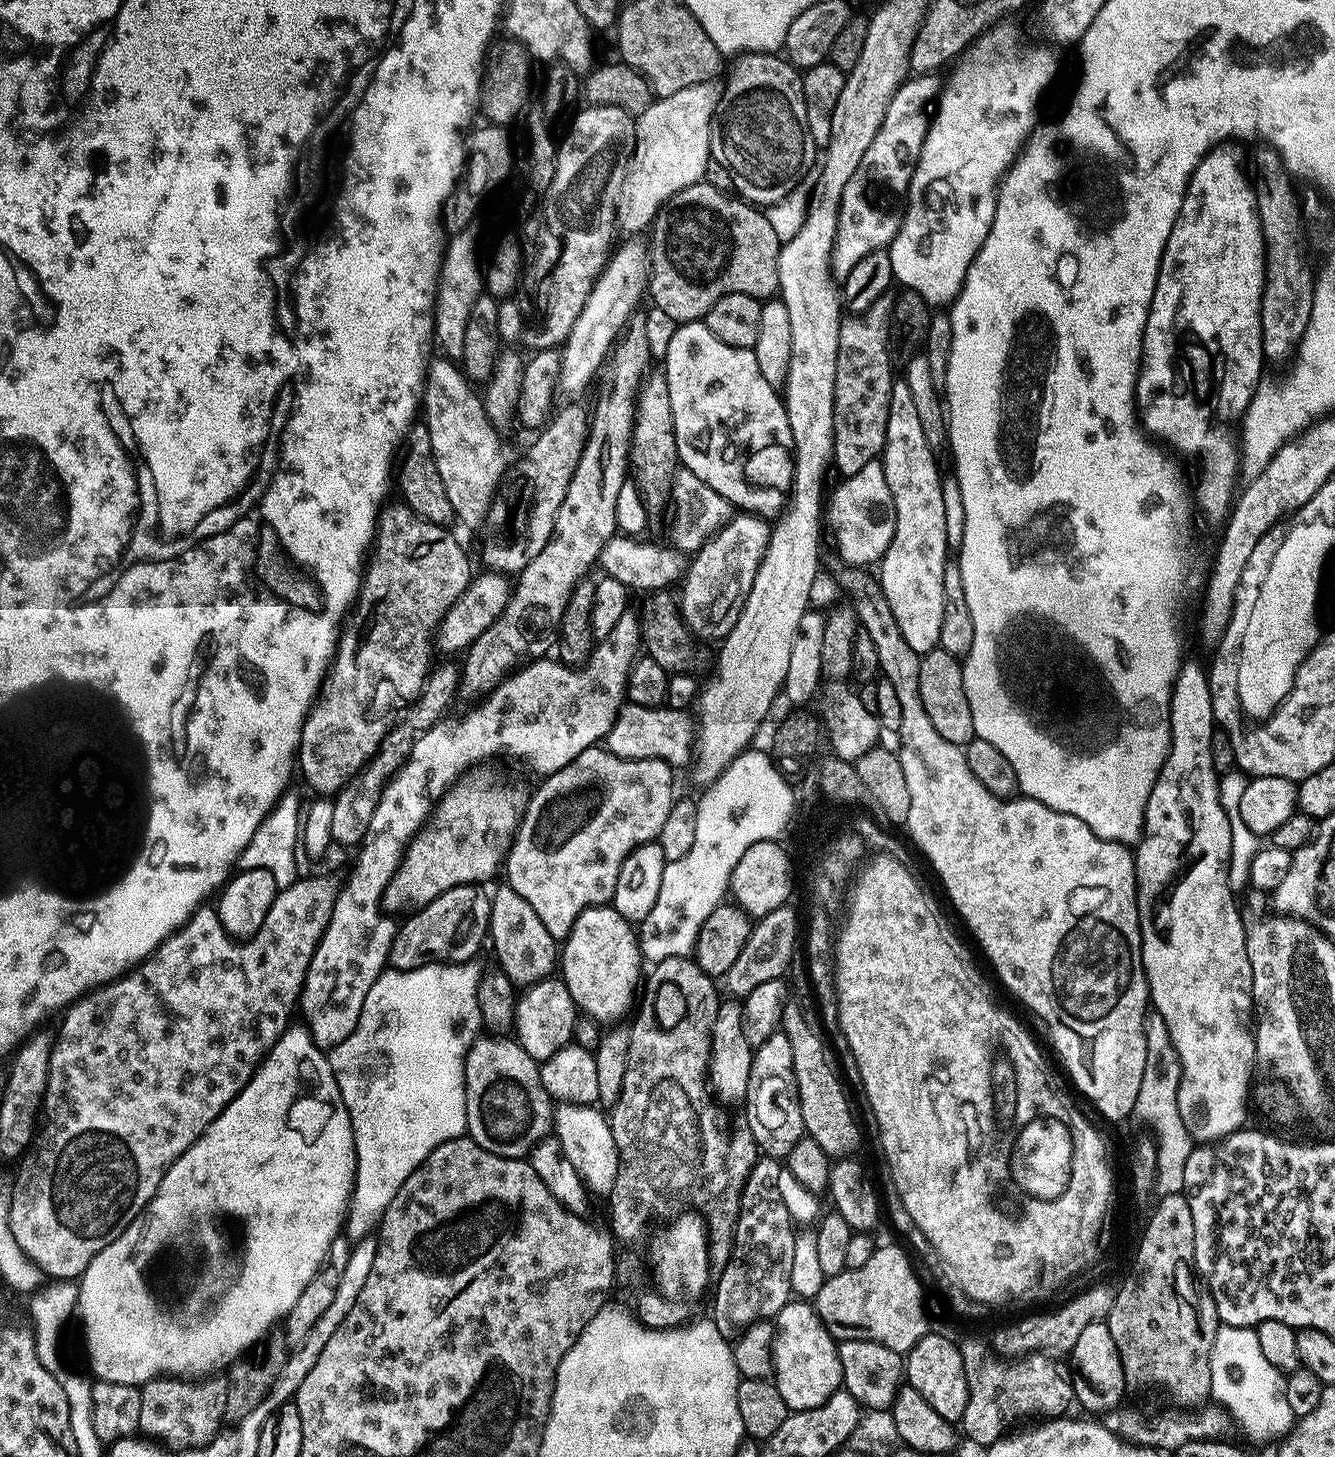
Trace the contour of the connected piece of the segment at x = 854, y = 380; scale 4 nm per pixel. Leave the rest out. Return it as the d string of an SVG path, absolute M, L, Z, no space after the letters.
M881 298L859 318L845 319L840 325L838 362L836 363L836 385L834 386L834 446L832 464L841 477L853 476L866 466L866 462L877 459L886 443L886 426L890 414L890 390L894 379L894 361L890 351L890 317L892 300Z

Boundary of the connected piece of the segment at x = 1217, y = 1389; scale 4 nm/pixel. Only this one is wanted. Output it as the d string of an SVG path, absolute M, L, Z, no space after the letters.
M1221 1324L1216 1330L1210 1354L1210 1373L1213 1383L1211 1399L1239 1427L1241 1424L1244 1428L1265 1428L1272 1436L1278 1436L1284 1431L1287 1433L1293 1427L1290 1402L1286 1402L1285 1377L1274 1366L1270 1366L1266 1354L1262 1354L1262 1345L1258 1343L1255 1328Z

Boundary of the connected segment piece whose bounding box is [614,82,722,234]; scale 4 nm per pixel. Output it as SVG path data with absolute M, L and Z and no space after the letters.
M716 82L690 86L678 94L653 99L651 106L635 117L636 146L627 161L624 181L618 185L620 193L614 204L615 227L621 233L640 234L643 228L645 231L674 193L705 179L721 91L721 85Z

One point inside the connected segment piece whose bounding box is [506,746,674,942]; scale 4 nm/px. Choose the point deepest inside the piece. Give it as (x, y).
(582, 823)

